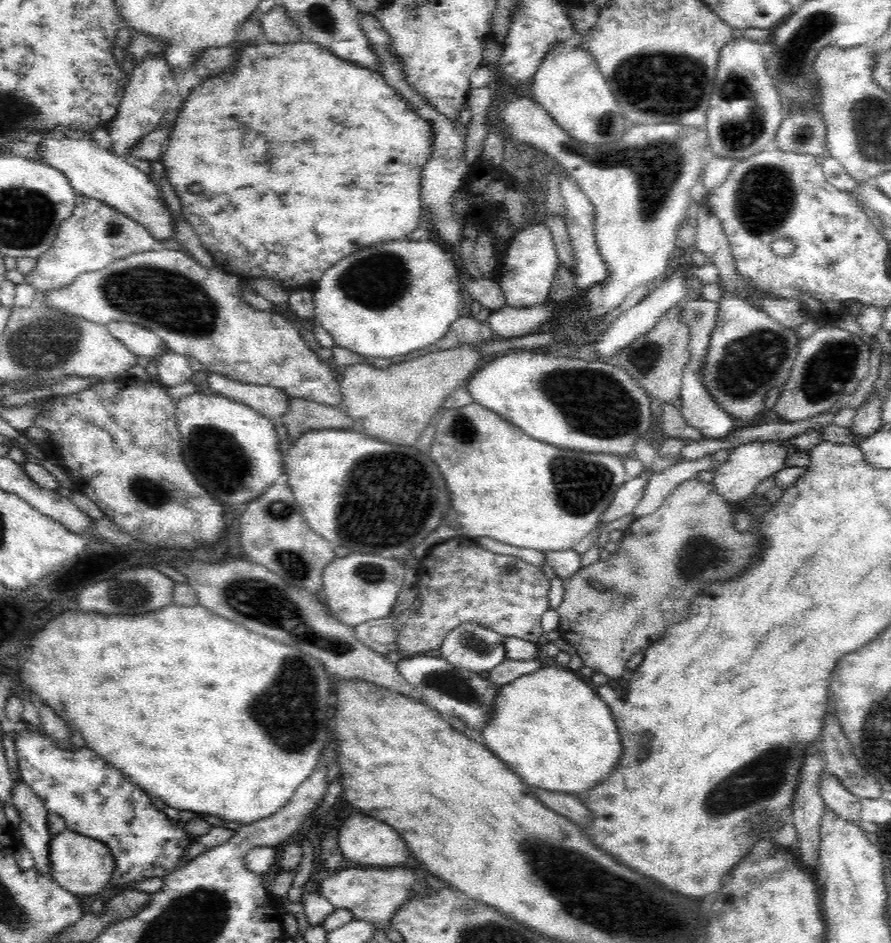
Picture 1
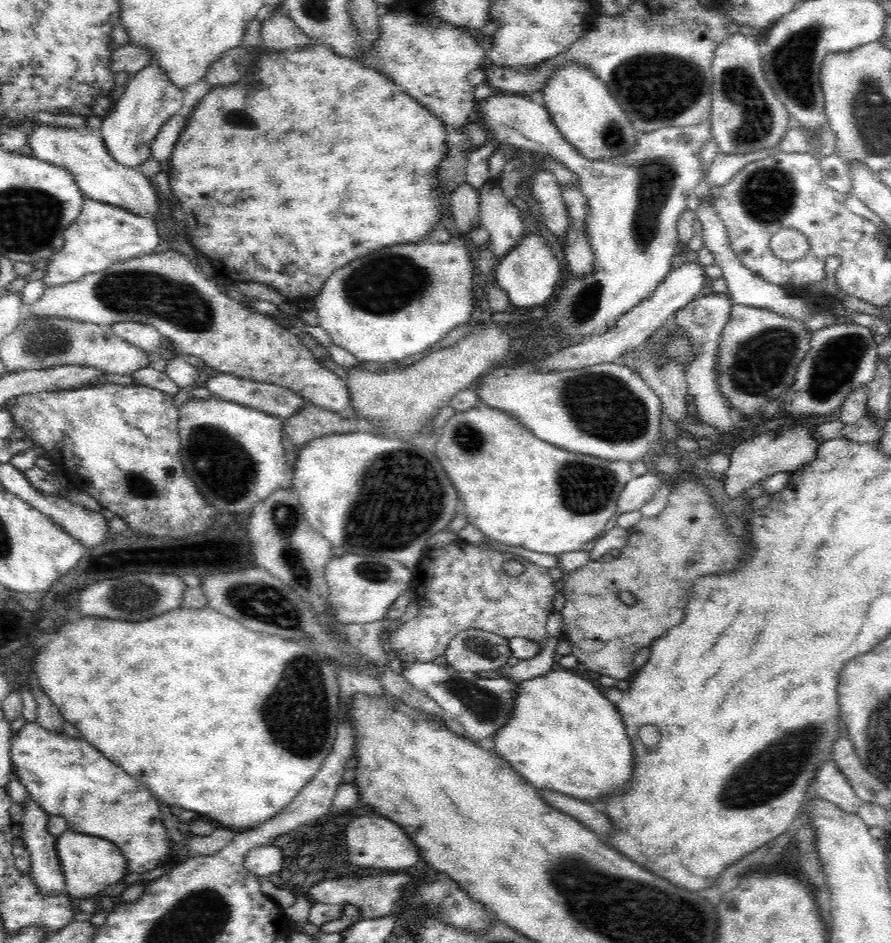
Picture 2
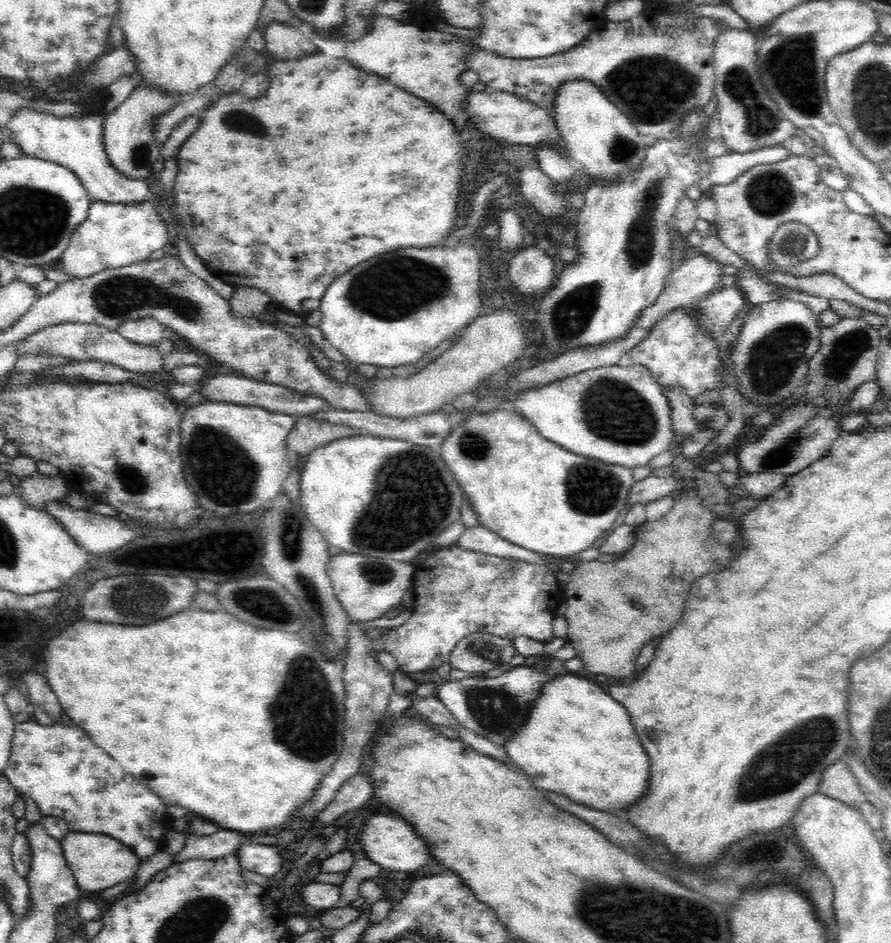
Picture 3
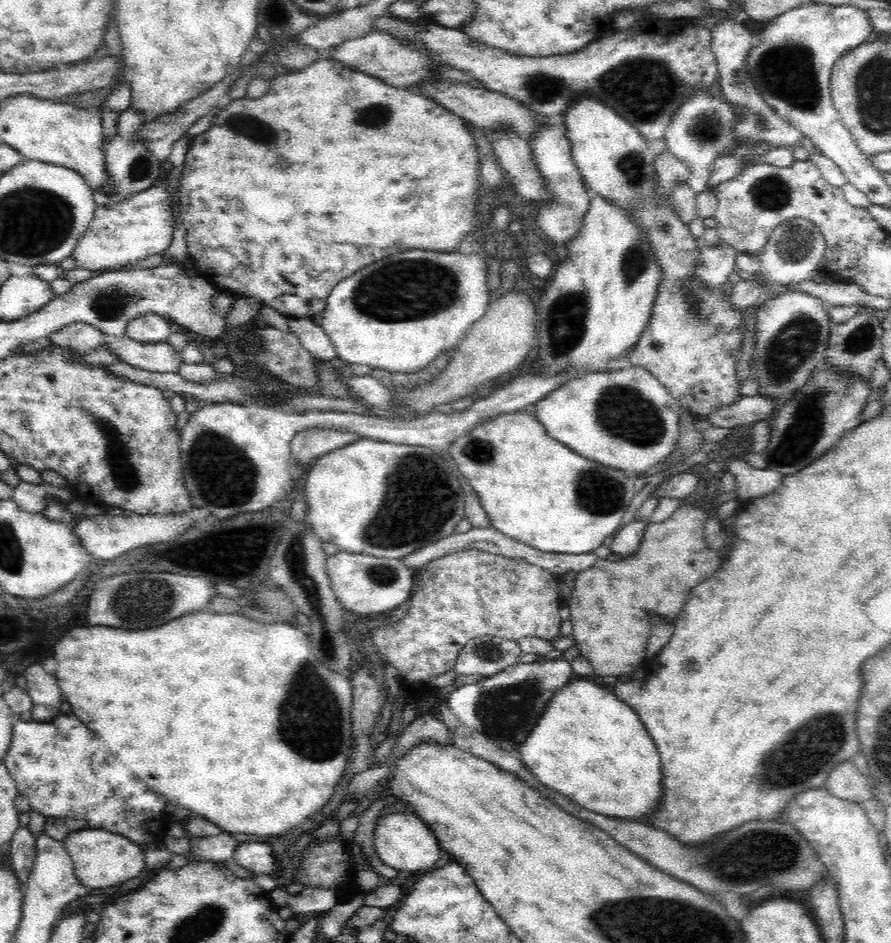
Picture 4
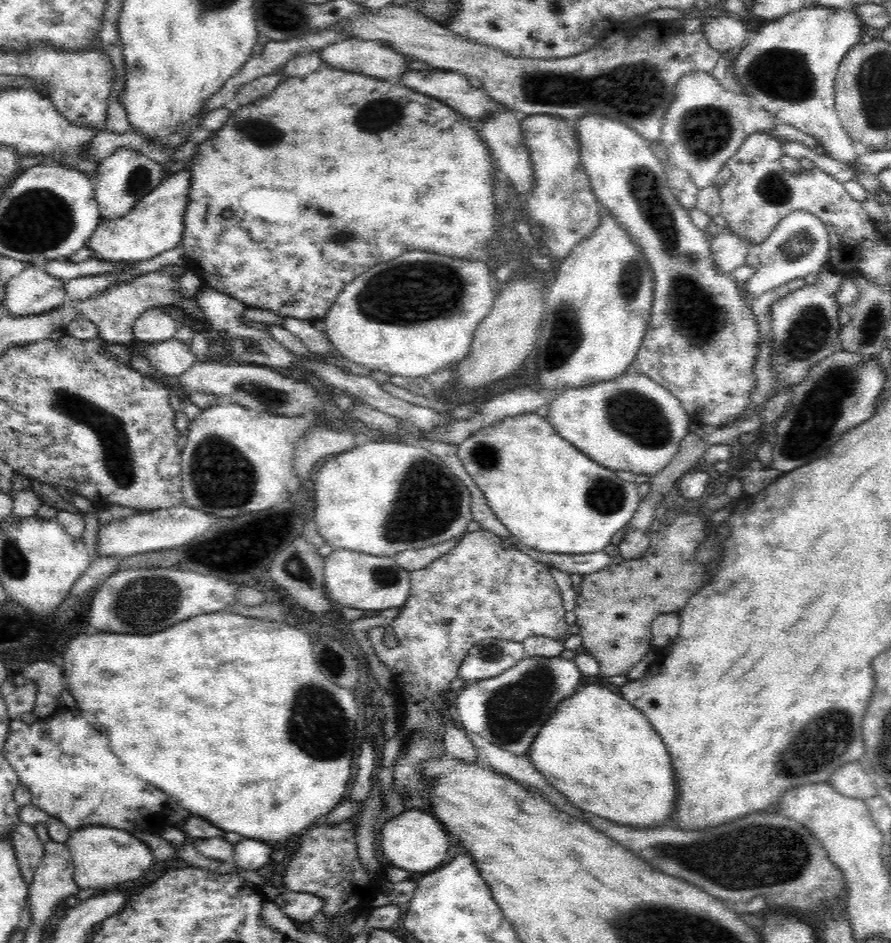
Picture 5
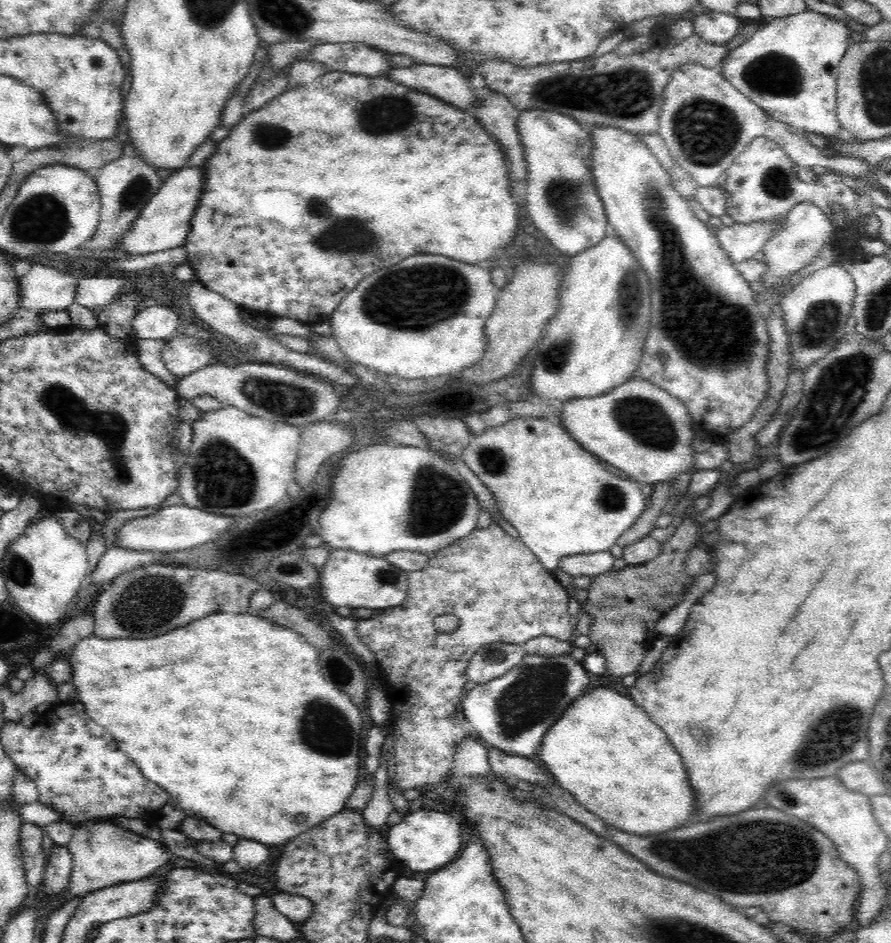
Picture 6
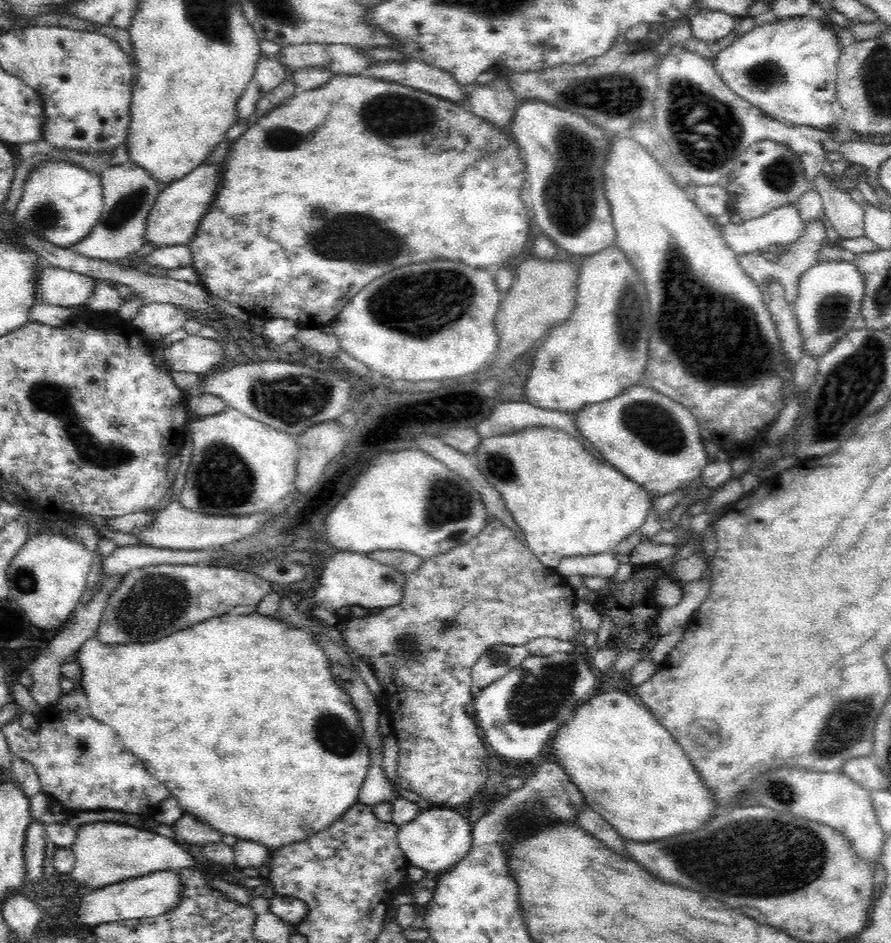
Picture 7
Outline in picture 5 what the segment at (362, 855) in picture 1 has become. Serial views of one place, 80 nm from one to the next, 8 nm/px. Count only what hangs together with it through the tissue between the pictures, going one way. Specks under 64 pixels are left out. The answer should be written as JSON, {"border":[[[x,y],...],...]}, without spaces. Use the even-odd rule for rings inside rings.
{"border":[[[421,805],[410,806],[409,810],[386,822],[380,835],[382,862],[410,872],[429,872],[438,869],[453,845],[444,824]]]}

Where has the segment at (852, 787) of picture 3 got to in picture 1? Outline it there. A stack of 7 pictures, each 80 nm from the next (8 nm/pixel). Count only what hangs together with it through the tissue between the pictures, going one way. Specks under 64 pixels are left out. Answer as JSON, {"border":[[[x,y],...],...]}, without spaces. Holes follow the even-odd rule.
{"border":[[[824,772],[820,780],[819,793],[824,799],[826,806],[830,808],[837,816],[850,820],[855,824],[860,824],[861,800],[852,795],[834,774]]]}

